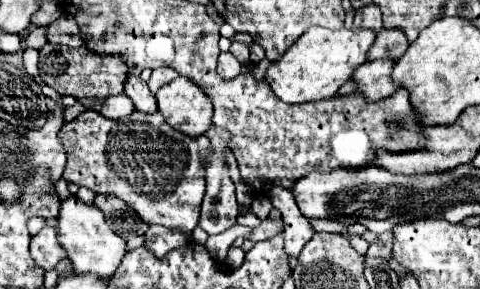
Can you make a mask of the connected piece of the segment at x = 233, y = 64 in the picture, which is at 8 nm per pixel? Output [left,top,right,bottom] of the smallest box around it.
[217,52,241,78]

